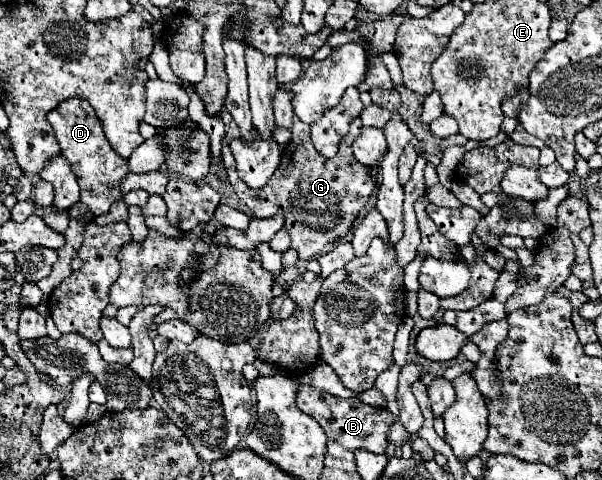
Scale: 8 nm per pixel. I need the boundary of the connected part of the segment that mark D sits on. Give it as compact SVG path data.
M65 99L53 111L49 111L47 121L55 131L61 155L65 155L65 159L73 167L73 173L77 175L81 187L81 203L85 203L95 217L105 215L109 207L117 199L121 199L119 183L129 173L127 161L113 151L113 147L103 135L101 121L97 119L93 107L85 103L85 99Z

